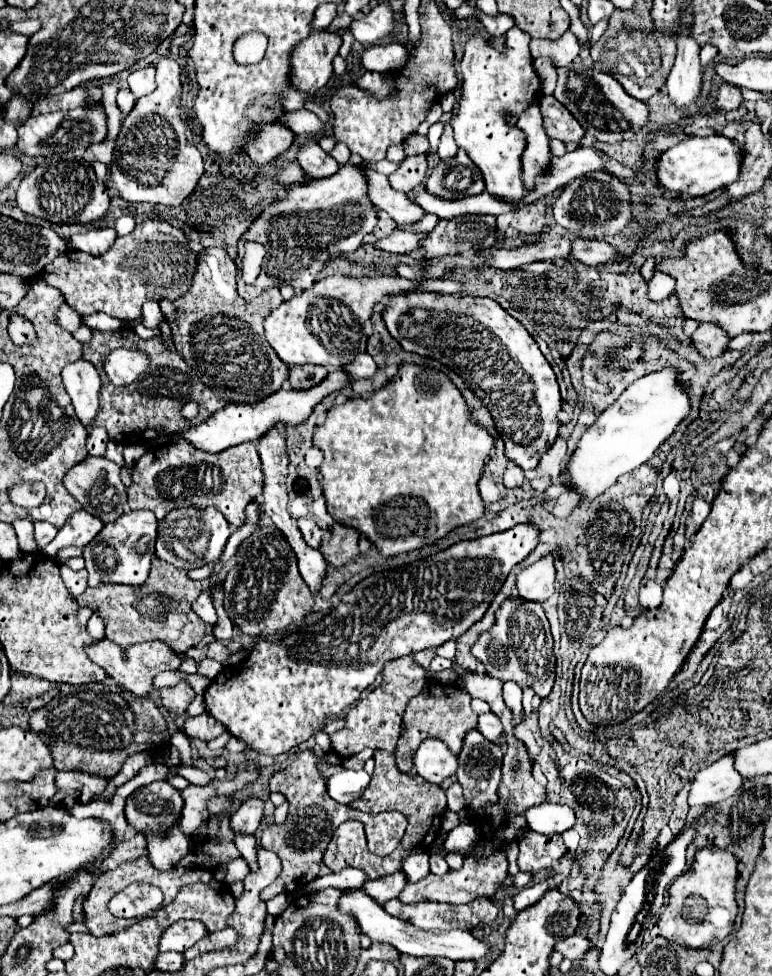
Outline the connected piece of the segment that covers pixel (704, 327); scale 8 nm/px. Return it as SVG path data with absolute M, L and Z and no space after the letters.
M700 323L696 333L692 335L692 343L704 357L720 357L724 351L728 351L728 343L732 337L724 329L720 329L716 323Z

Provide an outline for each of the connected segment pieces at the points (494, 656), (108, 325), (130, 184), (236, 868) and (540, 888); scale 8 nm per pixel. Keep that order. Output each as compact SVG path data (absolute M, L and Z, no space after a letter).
M506 597L496 611L494 625L480 633L478 641L472 645L472 655L486 667L488 675L500 681L516 681L520 687L530 685L540 697L548 697L552 691L556 665L552 653L552 633L544 609L536 601Z
M94 313L94 315L88 315L84 317L84 325L96 329L96 331L118 331L124 327L124 323L116 317L110 317L106 313Z
M160 57L156 63L156 89L150 95L144 95L136 101L130 115L124 119L120 135L114 147L114 159L110 163L108 187L116 189L122 199L130 203L160 203L160 205L180 205L198 185L198 179L204 173L204 161L200 151L192 141L192 131L188 119L180 109L180 75L182 67L172 57Z
M234 859L234 861L230 861L228 867L226 867L226 875L224 875L224 881L222 881L222 883L224 883L226 887L230 887L230 885L236 883L236 881L244 881L246 875L248 875L248 865L246 865L246 861L244 861L244 859Z
M542 881L542 883L536 883L536 885L532 885L532 887L520 889L520 891L512 897L516 911L522 911L522 909L534 905L546 891L548 891L548 883L544 883L544 881Z

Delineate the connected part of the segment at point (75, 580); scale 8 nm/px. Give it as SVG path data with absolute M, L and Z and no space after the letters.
M62 566L60 570L62 570L65 586L71 595L78 596L87 589L88 573L86 569L74 572L70 568Z

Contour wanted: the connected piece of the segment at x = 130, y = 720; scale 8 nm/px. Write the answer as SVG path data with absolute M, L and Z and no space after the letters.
M112 679L62 689L48 705L32 713L30 729L40 733L48 745L54 743L52 755L56 769L88 771L108 779L120 773L128 757L142 751L156 751L160 747L152 741L152 733L162 735L162 749L170 743L166 719L154 701L116 687Z

